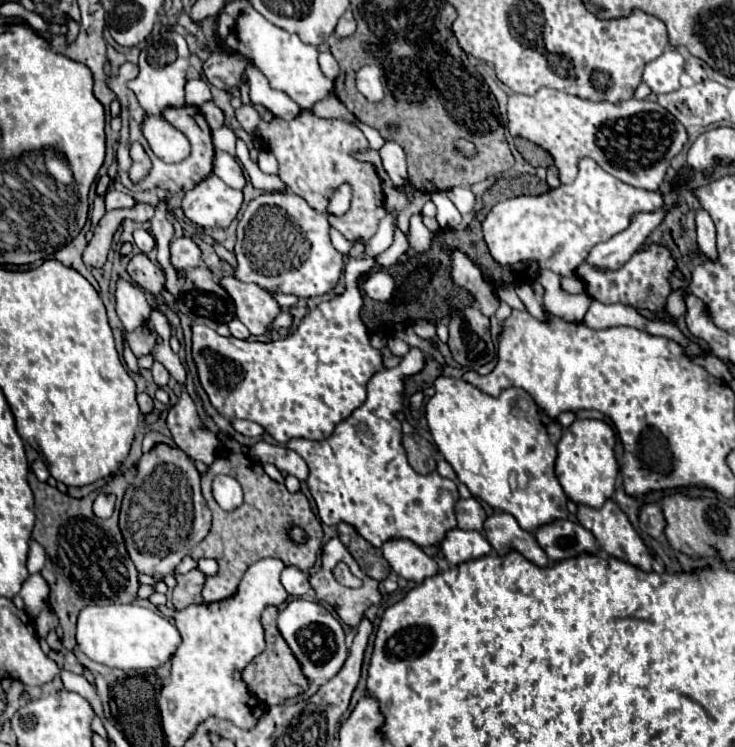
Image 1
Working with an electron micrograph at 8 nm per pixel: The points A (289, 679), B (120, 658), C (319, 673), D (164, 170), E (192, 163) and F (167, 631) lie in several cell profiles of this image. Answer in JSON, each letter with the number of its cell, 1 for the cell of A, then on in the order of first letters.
{"A":1,"B":2,"C":3,"D":4,"E":4,"F":2}

